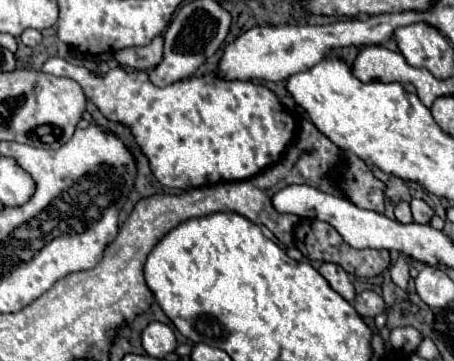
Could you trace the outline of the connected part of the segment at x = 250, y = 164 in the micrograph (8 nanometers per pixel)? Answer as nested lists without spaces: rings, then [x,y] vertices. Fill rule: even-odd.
[[[52,57],[44,63],[44,69],[56,77],[70,77],[78,81],[86,93],[86,97],[96,105],[96,109],[112,123],[122,123],[132,131],[134,143],[140,147],[142,155],[150,161],[150,169],[154,177],[174,189],[188,189],[188,187],[202,187],[202,185],[216,185],[224,181],[246,181],[276,163],[284,149],[296,135],[298,123],[290,111],[286,111],[276,97],[264,85],[256,85],[252,81],[230,81],[218,79],[214,75],[202,75],[192,79],[176,81],[168,87],[156,87],[146,71],[132,71],[128,73],[124,67],[114,67],[106,75],[96,75],[88,71],[84,65],[66,61],[60,57]]]

